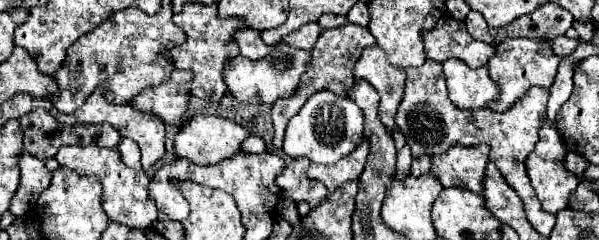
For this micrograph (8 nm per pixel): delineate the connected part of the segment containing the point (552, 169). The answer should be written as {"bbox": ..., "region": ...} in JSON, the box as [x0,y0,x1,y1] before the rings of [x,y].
{"bbox":[525,120,579,214],"region":[[[545,120],[543,128],[539,130],[539,142],[537,142],[535,150],[527,156],[525,166],[527,166],[527,174],[531,178],[531,184],[533,184],[535,192],[537,192],[537,198],[539,198],[543,210],[551,212],[551,214],[557,214],[559,210],[567,208],[569,196],[579,186],[579,178],[573,172],[567,172],[567,168],[565,168],[565,152],[567,152],[567,148],[563,144],[563,138],[551,126],[551,122]]]}

